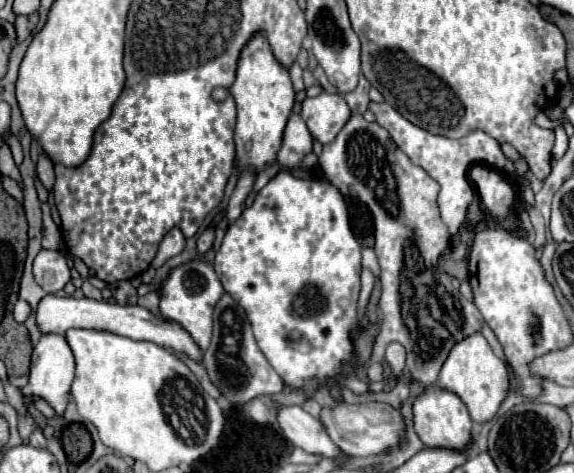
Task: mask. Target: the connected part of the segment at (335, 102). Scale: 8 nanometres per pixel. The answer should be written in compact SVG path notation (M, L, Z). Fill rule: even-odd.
M322 91L318 97L306 97L302 103L302 119L306 121L312 137L322 145L332 143L338 131L348 123L350 109L342 95Z

